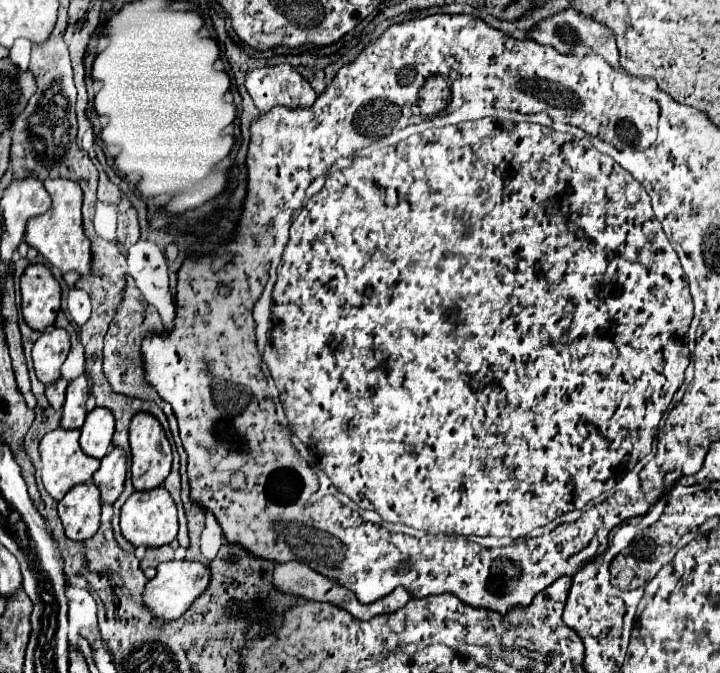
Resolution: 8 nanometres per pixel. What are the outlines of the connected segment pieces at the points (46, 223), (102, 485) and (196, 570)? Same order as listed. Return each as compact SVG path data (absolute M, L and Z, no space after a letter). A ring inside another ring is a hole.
M45 180L45 190L49 192L53 204L51 208L41 214L29 218L25 226L25 242L39 250L53 266L57 266L61 272L75 270L79 274L87 274L91 270L91 242L83 234L81 224L81 204L83 204L83 192L77 182L73 180Z
M113 448L103 460L101 468L93 474L93 482L101 492L103 504L113 504L123 492L127 474L127 454L121 448Z
M169 560L159 564L157 576L147 582L143 602L155 616L163 620L175 620L191 608L195 598L199 598L205 592L209 582L211 582L211 570L205 564L191 560Z

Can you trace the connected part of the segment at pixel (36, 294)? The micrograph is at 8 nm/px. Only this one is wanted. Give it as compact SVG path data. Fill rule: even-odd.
M29 264L21 276L21 310L27 326L45 332L59 312L61 290L45 264Z

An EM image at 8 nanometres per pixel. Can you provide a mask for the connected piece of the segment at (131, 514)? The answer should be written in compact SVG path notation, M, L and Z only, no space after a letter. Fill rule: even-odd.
M159 486L159 490L133 492L121 508L121 534L127 542L133 544L133 548L139 548L139 546L159 548L159 546L171 544L177 536L177 526L179 524L177 524L175 502L163 486Z

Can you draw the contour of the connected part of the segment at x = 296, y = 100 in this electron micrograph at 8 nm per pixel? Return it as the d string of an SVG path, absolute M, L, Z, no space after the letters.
M291 64L253 68L245 74L245 88L261 112L271 106L311 108L317 94Z

